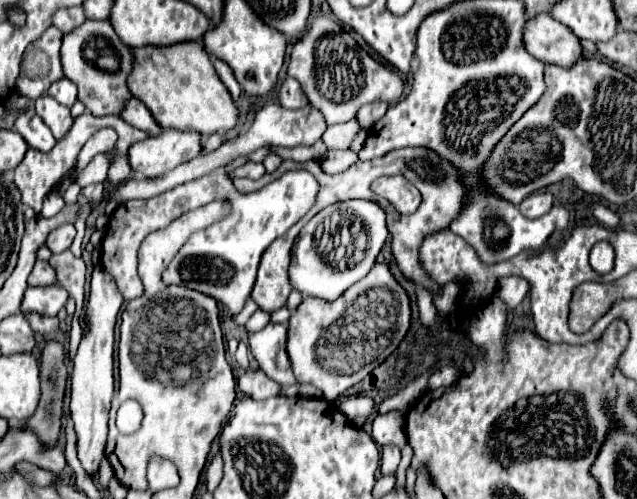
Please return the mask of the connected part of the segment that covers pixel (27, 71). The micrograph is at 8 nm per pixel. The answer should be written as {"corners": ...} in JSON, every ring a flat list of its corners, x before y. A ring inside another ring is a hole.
{"corners":[[50,26,38,42,32,42,28,50,24,52,22,66,20,66,20,78,16,80,16,94,36,100,42,96,48,86,62,78,62,66,60,66,60,44,62,44,62,32]]}

